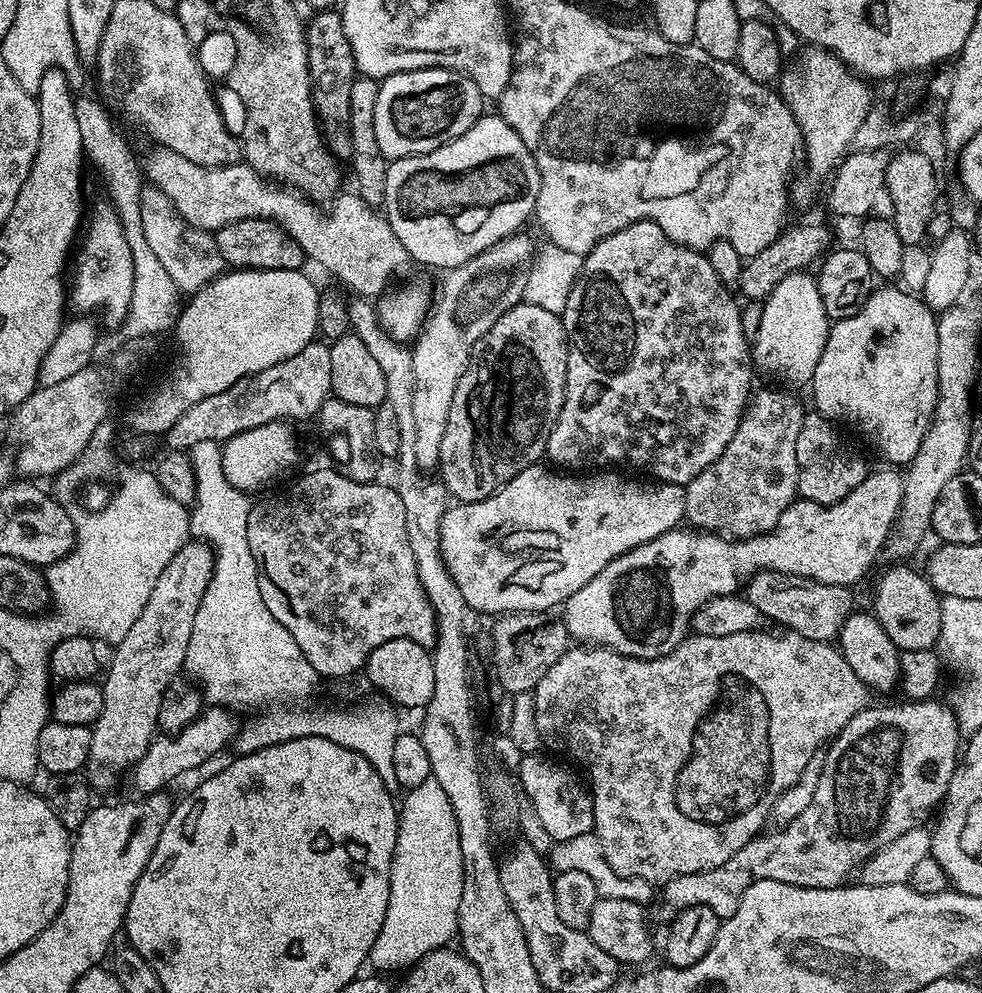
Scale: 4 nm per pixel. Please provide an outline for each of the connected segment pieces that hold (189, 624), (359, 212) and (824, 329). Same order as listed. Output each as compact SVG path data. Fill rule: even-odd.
M189 539L170 558L166 570L158 574L158 582L154 582L154 590L150 590L150 598L146 598L146 606L142 606L142 614L130 626L126 638L114 645L116 652L112 661L107 661L108 677L102 680L104 697L102 698L102 714L98 714L95 724L91 725L92 745L88 755L88 764L92 768L91 787L108 788L112 784L112 774L131 769L140 760L157 735L158 710L162 706L162 694L166 694L166 686L181 675L186 658L186 650L190 646L190 634L194 634L194 618L202 604L203 594L210 585L211 576L215 572L215 551L211 544L198 539Z
M152 146L148 157L143 157L142 172L151 187L162 190L162 194L166 194L170 202L174 202L178 214L182 214L186 222L190 222L195 228L201 228L204 232L215 233L216 229L230 222L238 222L246 218L272 220L275 224L280 224L288 231L292 240L302 246L305 257L311 263L313 260L314 263L321 264L326 271L333 272L342 283L356 291L353 293L357 297L379 297L393 283L391 282L392 275L404 263L409 263L408 251L404 249L402 242L398 242L387 215L381 214L375 207L367 206L356 194L341 195L331 205L333 206L332 212L319 212L316 209L319 207L303 192L292 186L281 186L279 183L258 175L248 164L237 162L221 168L207 168L190 162L190 158L182 158L182 154L174 154L174 150L159 146Z
M807 271L791 272L774 286L763 305L762 326L758 326L758 338L750 348L755 367L759 371L761 368L770 379L781 380L784 386L811 385L830 327L830 317L824 309L822 294L818 294L815 275Z

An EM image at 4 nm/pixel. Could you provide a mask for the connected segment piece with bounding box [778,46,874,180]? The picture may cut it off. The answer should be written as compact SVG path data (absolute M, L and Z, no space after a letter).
M805 47L793 68L785 67L778 80L778 91L800 127L802 156L808 159L808 172L814 179L831 177L834 169L852 148L854 134L874 107L869 81L856 75L826 48Z

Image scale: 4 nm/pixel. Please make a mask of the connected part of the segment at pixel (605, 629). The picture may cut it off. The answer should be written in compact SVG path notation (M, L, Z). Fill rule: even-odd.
M884 466L881 472L869 471L862 486L854 486L854 490L850 490L850 494L846 494L846 498L837 504L819 504L797 498L784 511L782 518L778 518L774 527L762 536L732 539L711 530L689 530L677 526L614 558L590 582L586 582L582 590L565 600L562 619L568 628L568 635L573 641L588 646L603 646L630 658L653 660L670 654L686 639L694 614L703 604L719 596L733 595L739 589L736 587L739 584L741 587L742 581L746 582L756 572L771 570L827 584L856 586L875 562L876 555L879 557L883 553L884 543L900 513L903 493L901 473Z

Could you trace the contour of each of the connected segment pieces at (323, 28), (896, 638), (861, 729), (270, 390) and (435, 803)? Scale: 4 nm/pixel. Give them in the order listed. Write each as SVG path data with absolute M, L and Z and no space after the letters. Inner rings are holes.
M320 10L306 24L308 38L308 69L312 75L312 102L316 105L317 117L322 121L322 128L329 137L340 132L340 126L347 125L350 116L350 88L357 78L354 54L346 38L339 11Z
M900 562L895 566L888 566L876 584L876 593L872 596L871 611L876 621L890 634L890 642L901 652L910 650L935 649L940 644L942 630L942 610L940 593L934 590L927 575L923 571L915 572L907 568L907 563Z
M929 698L892 704L889 708L869 706L854 714L854 718L850 718L850 722L827 749L822 778L818 778L818 787L814 790L810 806L806 806L806 810L802 810L802 814L798 814L789 824L772 830L776 832L765 831L746 842L746 846L742 846L742 850L738 850L730 862L722 862L722 866L714 866L714 870L706 870L702 874L676 876L663 885L661 892L664 893L656 908L657 918L671 922L682 910L690 910L690 906L710 906L721 922L729 920L738 910L738 902L744 891L759 880L786 882L790 886L803 888L839 888L852 871L853 875L876 852L912 827L923 825L924 819L928 815L931 817L943 801L962 744L962 733L955 714L947 703L939 704L938 701Z
M313 342L306 345L304 349L299 350L298 354L294 354L293 357L286 358L285 361L280 361L256 375L244 377L243 380L237 381L225 392L214 394L213 397L204 398L202 401L194 403L194 406L190 406L170 426L166 433L167 447L169 449L189 450L197 445L198 442L210 439L223 442L231 438L231 436L237 436L240 432L245 432L254 426L269 424L281 418L288 422L297 422L296 420L302 420L306 416L315 417L319 413L320 407L324 405L325 400L329 399L331 391L330 347L324 342Z
M430 779L422 782L422 786L407 789L408 796L398 808L400 817L400 825L398 826L398 838L394 846L394 858L392 859L392 869L390 870L390 902L386 906L386 918L382 918L382 930L378 930L378 938L374 938L374 946L370 950L367 963L373 964L375 971L380 974L389 974L388 972L396 972L407 970L412 965L417 964L426 954L434 951L435 948L443 948L451 945L458 936L458 902L462 898L462 882L464 881L464 863L462 862L462 854L458 846L458 822L454 818L454 810L450 808L450 798L446 796L446 790L442 790L442 786L438 786L436 780Z

